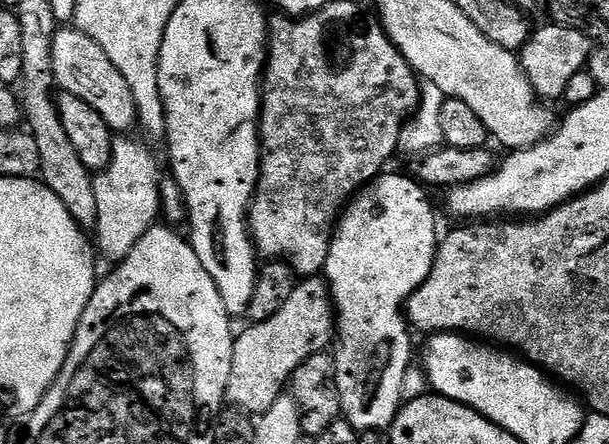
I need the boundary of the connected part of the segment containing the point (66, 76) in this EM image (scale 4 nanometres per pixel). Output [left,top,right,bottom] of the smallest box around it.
[52,26,138,134]

